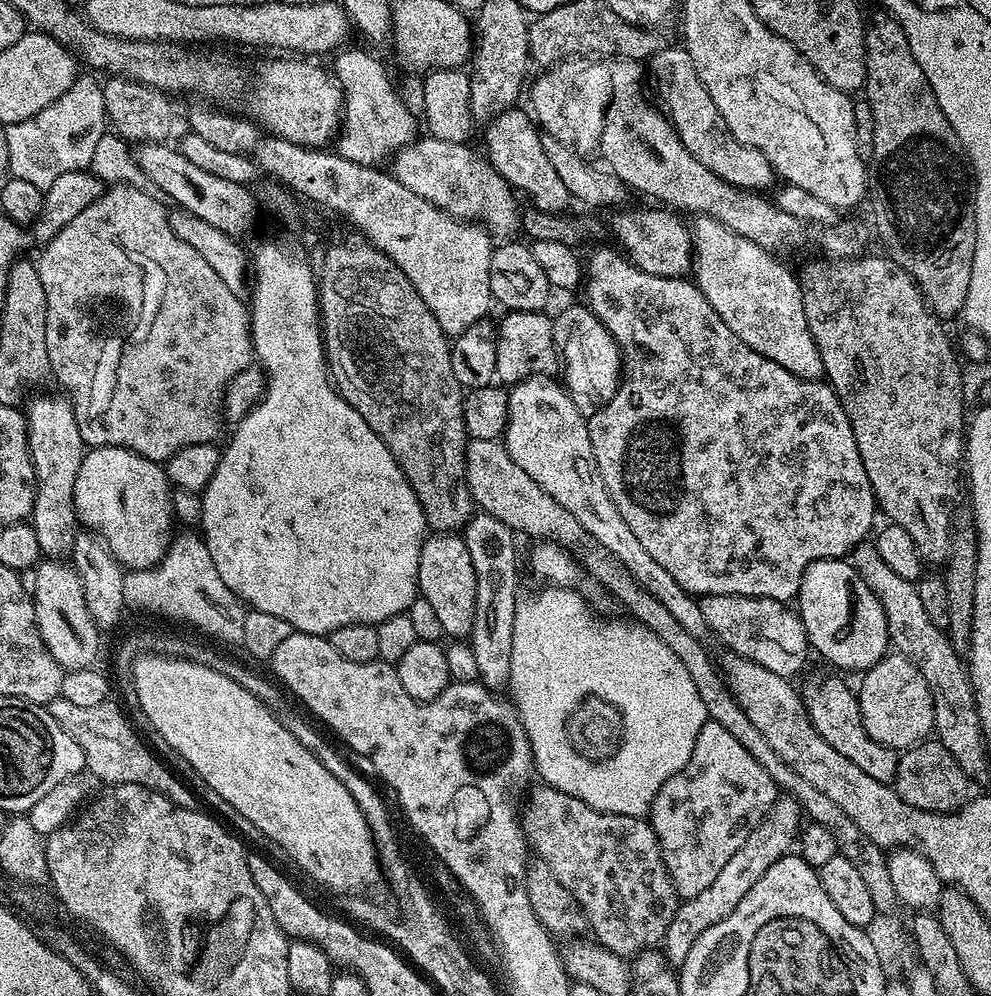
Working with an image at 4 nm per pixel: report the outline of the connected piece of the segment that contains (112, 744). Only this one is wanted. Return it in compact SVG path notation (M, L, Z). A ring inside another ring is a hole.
M57 698L50 701L46 707L50 715L62 726L62 730L66 730L66 734L70 734L70 738L74 738L74 742L78 742L84 755L85 769L89 773L92 771L101 780L101 785L137 784L170 798L170 802L174 802L178 806L196 808L197 793L192 788L188 789L140 741L139 734L132 729L131 722L124 717L123 710L112 703L111 699L106 699L98 706L77 706L74 702Z

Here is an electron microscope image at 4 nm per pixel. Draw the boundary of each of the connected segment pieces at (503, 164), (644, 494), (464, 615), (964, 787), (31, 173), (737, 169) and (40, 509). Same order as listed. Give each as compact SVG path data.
M508 106L488 124L488 152L486 159L496 173L511 184L517 193L525 192L532 199L531 207L538 212L563 213L570 197L562 178L550 166L544 153L544 143L533 117L527 111L519 112L516 106Z
M596 248L589 254L583 292L589 311L601 320L620 349L623 371L640 375L640 384L621 383L611 402L587 417L594 458L598 462L602 482L626 526L634 530L634 538L642 542L646 554L650 554L654 562L662 562L664 569L682 590L686 590L693 598L757 596L788 602L791 596L793 599L799 593L800 575L808 565L815 560L847 557L853 549L867 541L864 539L868 531L869 536L873 531L872 519L878 513L878 501L869 486L866 466L860 457L850 418L831 384L823 379L810 381L798 378L790 374L790 370L778 366L778 362L770 362L770 358L750 350L750 346L743 344L730 330L730 326L718 318L714 306L706 302L691 279L646 274L646 270L637 268L614 248Z
M432 534L420 545L416 586L419 595L438 613L448 638L468 638L474 626L475 570L463 535Z
M929 738L899 753L894 787L902 802L927 812L954 812L970 796L968 777L955 758L935 738Z
M77 77L68 91L26 123L6 126L9 175L47 191L62 174L89 169L95 145L105 133L107 116L103 87L97 80Z
M669 46L657 52L651 57L652 72L650 68L650 76L656 79L656 92L660 95L659 103L662 105L663 111L669 120L672 121L672 127L680 135L680 141L686 146L686 150L690 150L690 154L694 158L698 158L698 162L702 162L702 166L706 166L706 170L710 170L714 174L718 174L718 178L722 178L727 184L732 184L735 188L747 188L749 190L768 190L773 187L774 173L770 162L762 155L762 153L754 150L750 146L746 146L742 142L738 142L734 138L734 134L726 126L726 122L722 118L722 114L718 114L718 106L714 106L714 98L710 98L710 94L706 90L706 86L698 78L698 74L694 70L694 62L690 62L690 54L683 46Z
M36 396L26 408L26 431L36 482L32 494L30 523L38 534L38 546L48 558L64 558L71 553L78 535L74 506L74 482L86 445L76 425L71 400L60 396Z

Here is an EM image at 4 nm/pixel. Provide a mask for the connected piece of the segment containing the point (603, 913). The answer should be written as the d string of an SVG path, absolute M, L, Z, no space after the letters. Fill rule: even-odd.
M540 782L537 785L537 788L528 796L528 809L525 812L523 809L518 816L520 827L524 830L524 839L528 841L529 849L535 853L539 860L546 862L546 866L552 871L554 878L558 878L558 882L562 882L562 886L566 886L566 890L578 902L578 906L584 912L584 919L590 932L592 928L593 934L591 933L591 935L594 937L595 943L599 944L601 948L609 948L614 955L625 958L632 958L645 950L655 949L663 941L664 934L668 931L668 923L674 918L678 907L678 893L672 884L672 877L668 875L668 867L664 865L664 855L660 851L660 840L657 839L651 823L639 816L599 812L597 808L586 806L586 802L582 802L557 788L551 788L546 783Z

